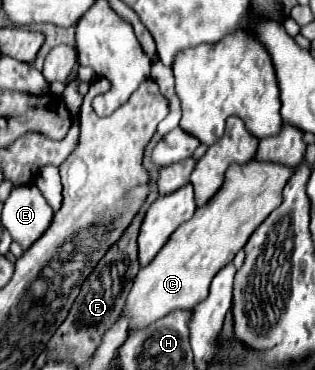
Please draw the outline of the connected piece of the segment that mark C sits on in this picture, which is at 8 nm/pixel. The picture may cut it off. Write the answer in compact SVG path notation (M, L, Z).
M261 160L231 164L219 192L191 220L181 224L151 264L137 274L123 312L131 320L131 328L153 324L173 310L191 310L203 302L213 276L235 258L251 232L283 202L281 190L293 174L295 168Z

